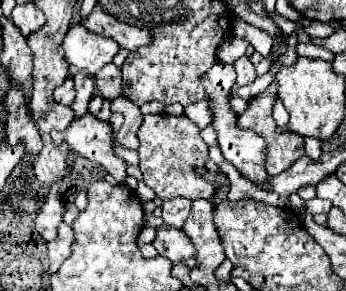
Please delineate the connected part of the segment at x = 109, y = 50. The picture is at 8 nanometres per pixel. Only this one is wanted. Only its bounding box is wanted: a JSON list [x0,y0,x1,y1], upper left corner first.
[63,25,119,75]

